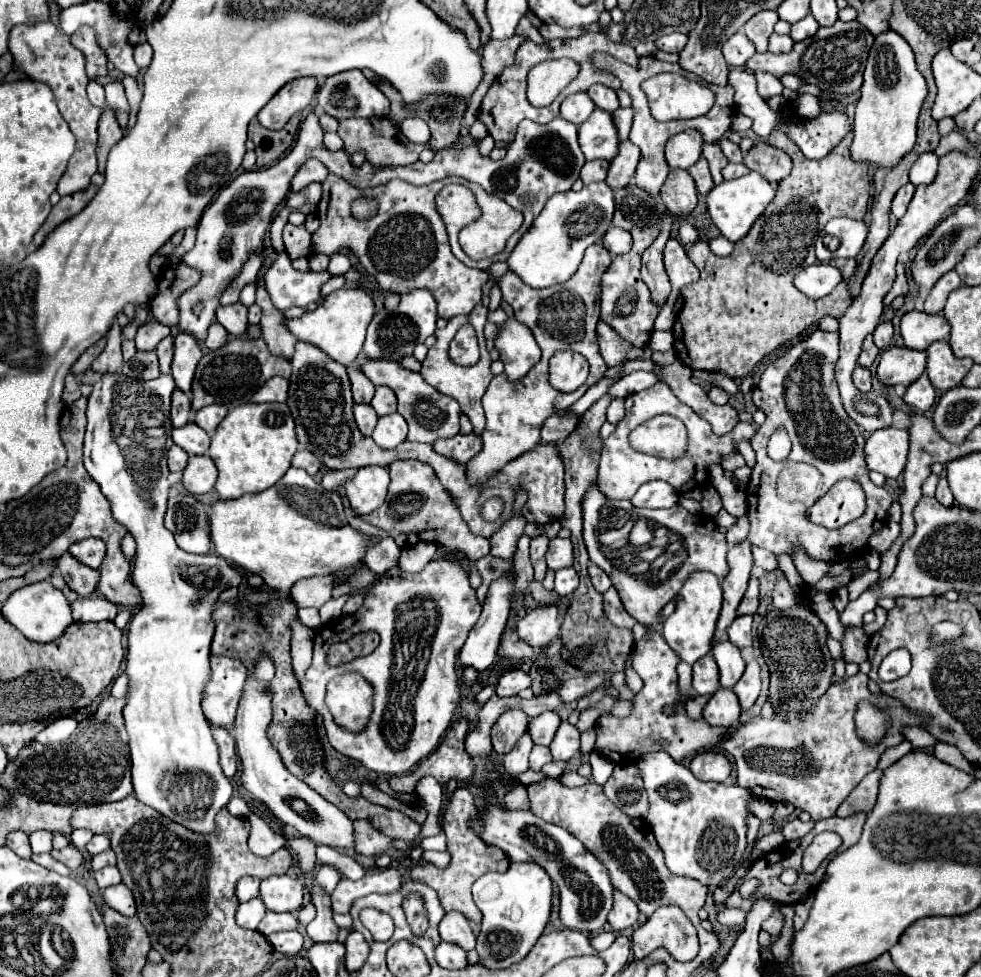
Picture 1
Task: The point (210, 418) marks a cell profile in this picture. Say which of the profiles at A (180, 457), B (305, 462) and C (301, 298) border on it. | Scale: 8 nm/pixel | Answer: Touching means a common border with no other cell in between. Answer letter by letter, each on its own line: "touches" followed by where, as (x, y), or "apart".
A: apart
B: apart
C: apart

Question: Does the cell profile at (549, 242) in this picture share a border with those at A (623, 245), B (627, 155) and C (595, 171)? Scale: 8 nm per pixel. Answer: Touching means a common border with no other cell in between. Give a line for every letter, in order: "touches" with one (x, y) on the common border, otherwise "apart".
A: touches (604, 233)
B: touches (608, 186)
C: touches (594, 182)

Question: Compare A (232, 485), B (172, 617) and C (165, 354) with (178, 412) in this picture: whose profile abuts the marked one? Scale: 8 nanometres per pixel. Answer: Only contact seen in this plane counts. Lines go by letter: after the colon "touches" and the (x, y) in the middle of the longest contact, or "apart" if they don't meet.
A: apart
B: touches (169, 408)
C: apart

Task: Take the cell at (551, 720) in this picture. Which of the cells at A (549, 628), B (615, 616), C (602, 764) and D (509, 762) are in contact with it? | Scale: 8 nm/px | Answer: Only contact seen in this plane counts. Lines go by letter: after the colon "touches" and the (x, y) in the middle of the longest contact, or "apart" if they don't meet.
A: apart
B: apart
C: apart
D: touches (530, 737)

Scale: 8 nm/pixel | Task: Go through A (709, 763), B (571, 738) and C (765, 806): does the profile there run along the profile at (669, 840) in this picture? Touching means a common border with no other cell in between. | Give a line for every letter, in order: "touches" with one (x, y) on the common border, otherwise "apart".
A: touches (703, 779)
B: apart
C: touches (749, 806)

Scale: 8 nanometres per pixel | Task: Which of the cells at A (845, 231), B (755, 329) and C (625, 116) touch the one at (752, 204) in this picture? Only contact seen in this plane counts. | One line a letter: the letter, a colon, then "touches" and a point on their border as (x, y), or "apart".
A: apart
B: touches (760, 216)
C: apart

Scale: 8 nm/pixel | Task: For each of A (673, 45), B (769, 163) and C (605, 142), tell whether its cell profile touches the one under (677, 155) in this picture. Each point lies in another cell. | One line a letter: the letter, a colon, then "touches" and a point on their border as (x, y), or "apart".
A: apart
B: apart
C: apart

